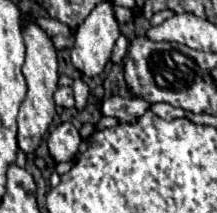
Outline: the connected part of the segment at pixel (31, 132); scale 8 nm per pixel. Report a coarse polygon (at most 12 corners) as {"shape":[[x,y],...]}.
{"shape":[[24,20],[28,94],[18,114],[18,146],[38,148],[56,114],[54,42]]}

